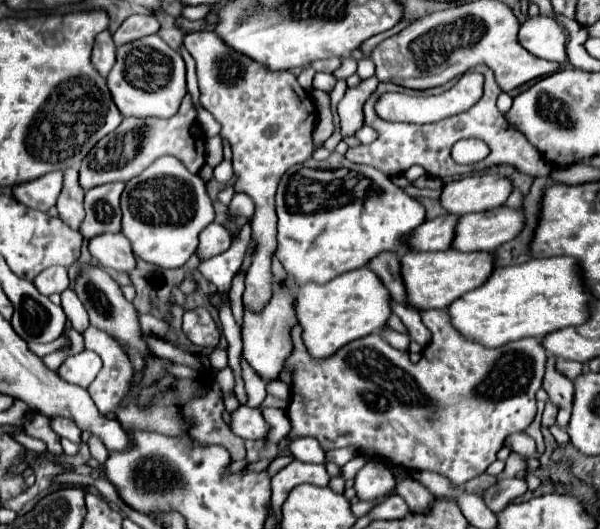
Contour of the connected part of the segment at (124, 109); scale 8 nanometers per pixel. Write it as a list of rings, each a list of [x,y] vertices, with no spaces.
[[[148,35],[142,39],[136,39],[132,43],[120,45],[116,49],[116,63],[106,79],[108,89],[112,93],[112,101],[116,103],[118,111],[124,117],[172,117],[176,115],[184,95],[186,95],[186,65],[178,51],[174,51],[166,41],[162,41],[158,35]]]

